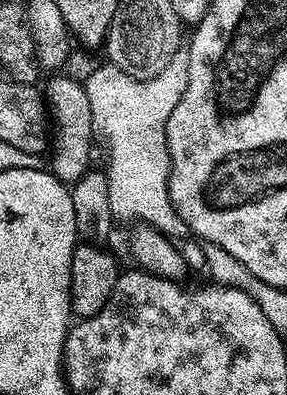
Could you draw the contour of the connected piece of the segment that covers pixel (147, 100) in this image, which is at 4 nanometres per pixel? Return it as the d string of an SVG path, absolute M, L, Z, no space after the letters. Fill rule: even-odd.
M180 51L152 79L136 79L109 63L96 66L84 77L94 136L101 148L102 145L106 148L104 172L108 179L108 199L112 199L112 215L119 222L150 225L171 239L185 238L188 233L184 219L172 207L168 191L170 156L166 128L176 103L180 103L180 95L184 95L184 87L188 87L189 62L189 52Z

